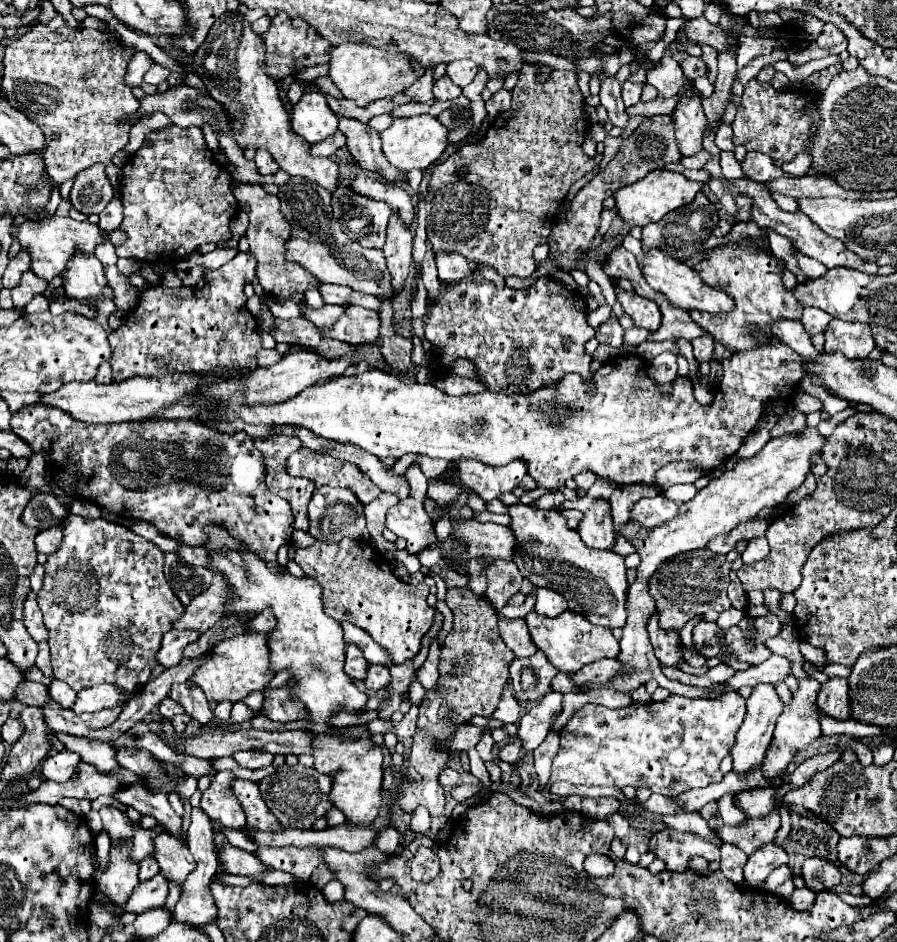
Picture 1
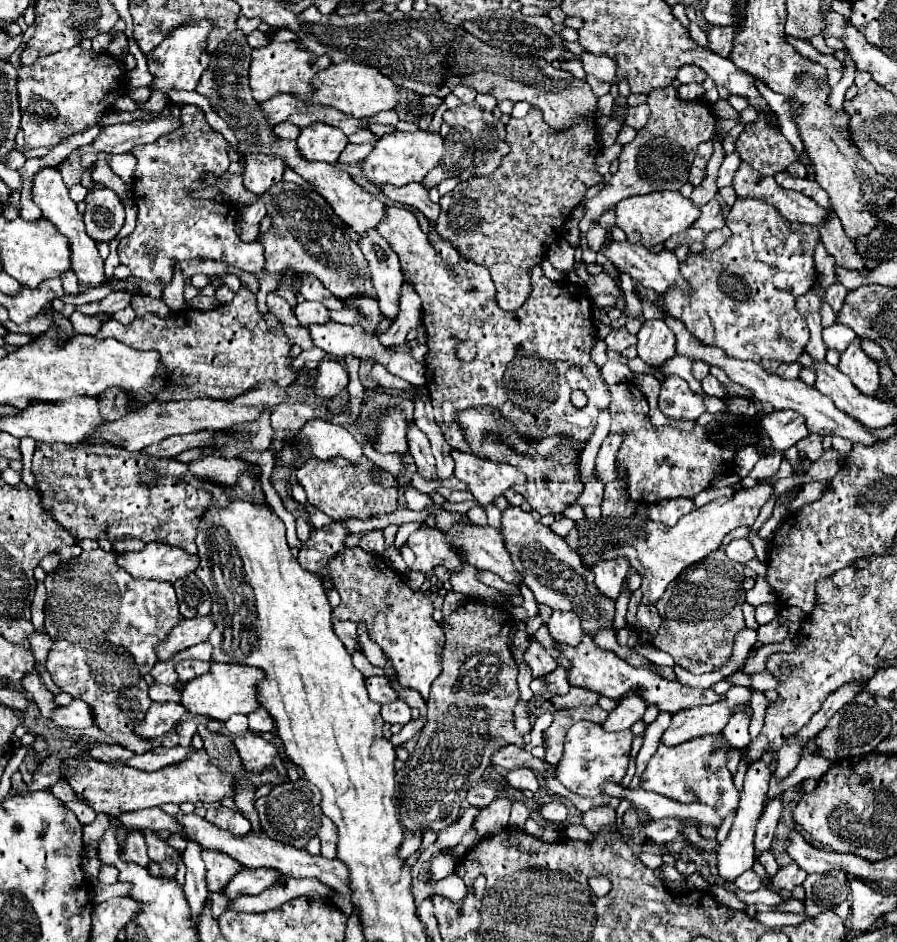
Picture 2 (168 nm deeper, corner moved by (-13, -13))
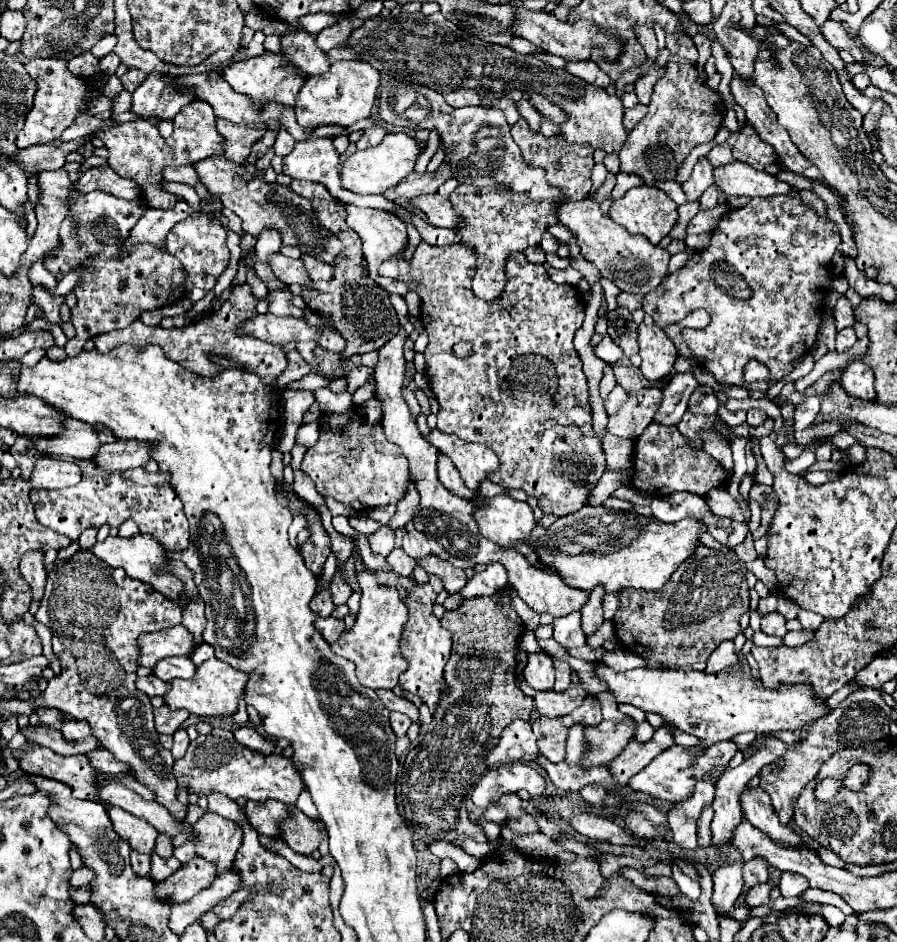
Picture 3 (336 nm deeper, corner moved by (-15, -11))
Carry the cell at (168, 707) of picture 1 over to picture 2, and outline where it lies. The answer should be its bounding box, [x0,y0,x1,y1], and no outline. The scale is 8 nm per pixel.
[176,720,196,746]

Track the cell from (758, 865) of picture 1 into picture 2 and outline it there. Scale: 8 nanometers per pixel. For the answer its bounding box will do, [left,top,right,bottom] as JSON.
[772,864,806,890]

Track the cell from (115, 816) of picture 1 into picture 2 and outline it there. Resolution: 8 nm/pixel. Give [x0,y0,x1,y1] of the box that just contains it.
[122,830,150,866]

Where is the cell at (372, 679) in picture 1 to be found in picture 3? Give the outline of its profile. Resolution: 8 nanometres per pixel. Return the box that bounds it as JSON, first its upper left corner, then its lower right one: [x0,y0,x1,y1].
[390,712,412,736]

